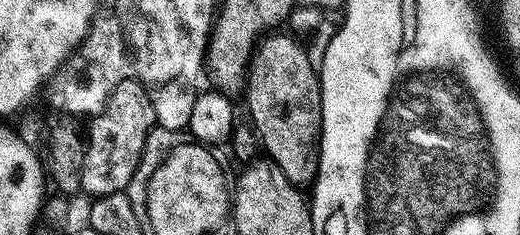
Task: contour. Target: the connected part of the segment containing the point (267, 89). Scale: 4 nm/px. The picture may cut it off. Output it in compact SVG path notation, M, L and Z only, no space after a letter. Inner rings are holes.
M268 33L255 44L246 68L248 87L248 115L252 118L252 129L268 153L267 158L283 171L283 175L294 184L302 179L315 178L315 149L320 130L320 77L317 64L304 52L299 38L291 34Z

